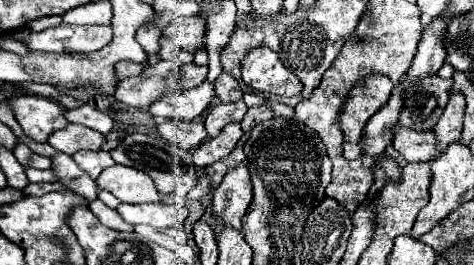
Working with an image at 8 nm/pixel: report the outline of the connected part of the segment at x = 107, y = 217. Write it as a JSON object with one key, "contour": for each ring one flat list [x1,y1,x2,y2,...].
{"contour":[[96,199,96,201,90,203,90,211,100,219,102,225,106,225,106,227,110,227,110,229,116,229,116,231,132,231,132,229,134,229,132,225,128,225,128,223,122,219,122,215,120,215,118,211,106,207,100,199]]}

